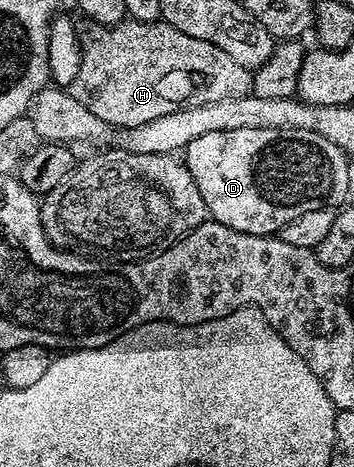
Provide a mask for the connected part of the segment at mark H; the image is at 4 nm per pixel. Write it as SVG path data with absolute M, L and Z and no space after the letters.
M124 20L117 23L116 26L102 26L91 22L79 34L79 50L79 71L76 72L71 86L69 85L69 93L81 104L85 104L85 108L89 108L89 112L93 112L93 116L97 116L97 120L101 120L108 128L126 128L137 124L149 124L149 120L157 120L157 116L169 116L169 112L182 110L192 100L194 105L200 106L201 104L209 104L213 100L240 98L252 93L252 71L237 64L237 60L233 60L233 56L229 56L229 52L221 52L221 48L217 48L213 44L205 44L205 40L193 40L193 36L185 36L185 32L177 32L177 28L173 28L162 20L157 22Z

